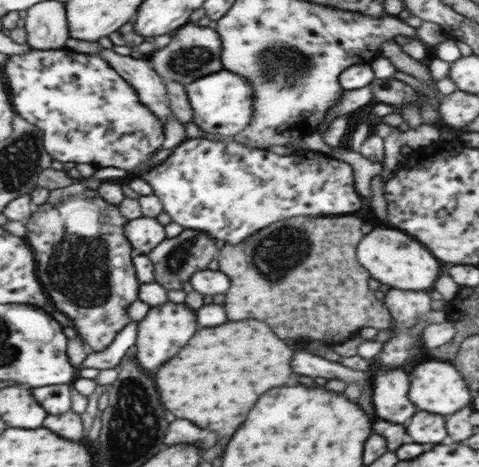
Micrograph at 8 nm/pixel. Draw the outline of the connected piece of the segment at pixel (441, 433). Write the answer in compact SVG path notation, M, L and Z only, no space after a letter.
M416 412L406 426L406 434L416 444L438 444L446 438L444 418L428 412Z

